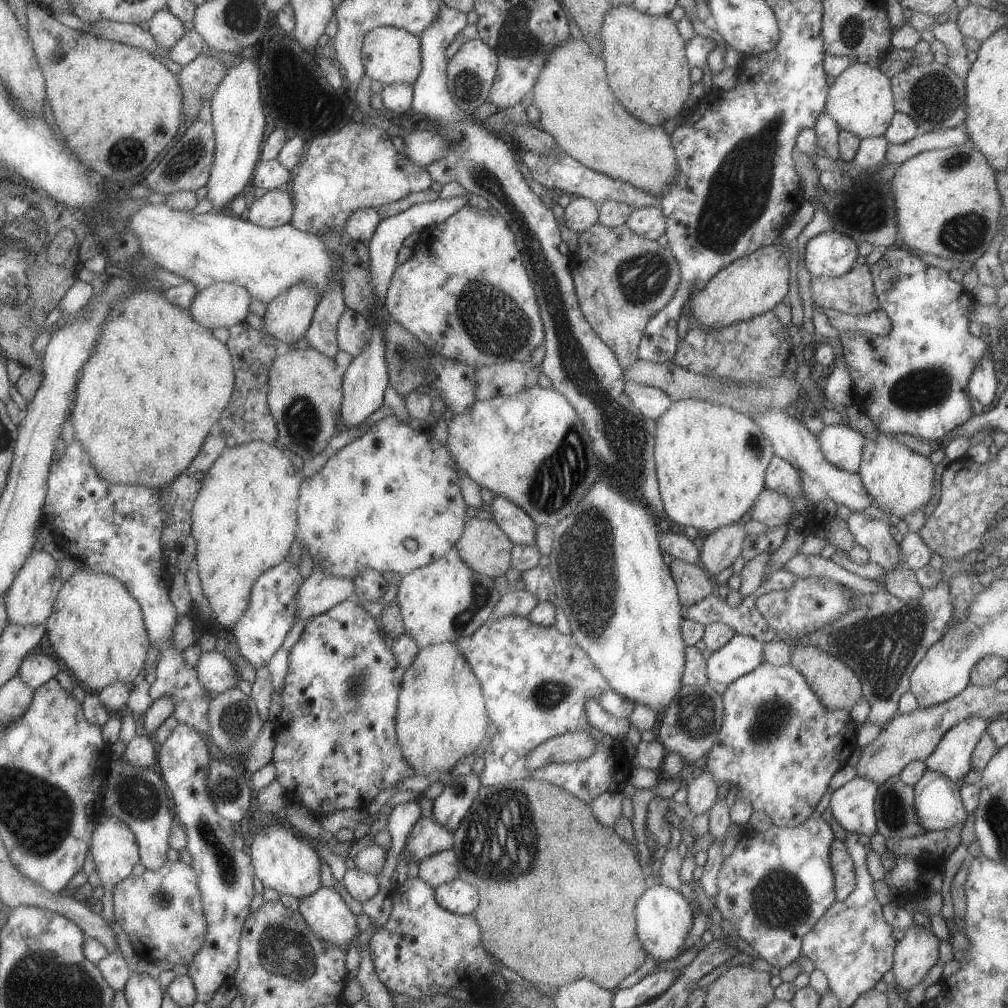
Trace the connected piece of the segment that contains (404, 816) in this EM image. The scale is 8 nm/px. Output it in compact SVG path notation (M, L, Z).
M418 799L408 801L407 803L398 804L395 808L390 809L387 818L387 828L392 837L392 844L388 850L387 860L382 872L384 878L378 882L388 880L394 872L398 861L403 857L402 850L406 844L408 835L412 832L416 822L422 814Z

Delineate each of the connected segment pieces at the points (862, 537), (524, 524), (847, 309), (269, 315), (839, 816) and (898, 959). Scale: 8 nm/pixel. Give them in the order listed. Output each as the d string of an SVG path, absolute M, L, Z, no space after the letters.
M852 512L847 520L855 544L869 552L869 562L877 564L884 574L891 573L898 564L899 538L890 534L889 526L882 520L872 520Z
M494 497L492 514L496 524L514 545L536 547L537 524L519 506L504 497Z
M858 264L842 276L812 276L811 298L820 309L834 309L849 315L863 315L879 309L869 265Z
M308 285L285 290L267 304L264 332L292 347L306 336L318 303L317 291Z
M856 776L831 794L830 812L844 831L869 837L878 833L875 813L878 787Z
M916 924L907 928L902 939L897 941L892 970L897 982L895 987L902 997L918 986L938 962L940 943L932 930Z

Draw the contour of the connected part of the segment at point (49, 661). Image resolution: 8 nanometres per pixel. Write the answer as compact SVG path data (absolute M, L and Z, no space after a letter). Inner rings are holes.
M35 651L25 656L18 675L33 691L46 684L60 672L57 660Z

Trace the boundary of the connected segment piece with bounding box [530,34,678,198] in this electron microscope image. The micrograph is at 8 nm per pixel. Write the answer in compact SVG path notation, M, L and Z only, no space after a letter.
M569 34L569 37L563 43L560 42L552 46L552 48L549 48L546 56L547 58L543 64L541 73L530 94L533 102L532 105L540 112L540 117L536 125L544 129L549 135L552 135L557 140L557 143L564 153L575 158L578 162L584 164L584 166L596 172L604 173L612 178L624 180L625 183L633 184L634 187L641 188L642 191L651 192L653 195L661 198L668 183L671 183L671 180L676 176L678 170L676 153L671 141L670 128L660 125L647 125L644 121L638 120L635 116L632 116L631 112L628 112L628 109L615 97L615 94L610 88L609 82L607 81L607 70L603 57L596 56L592 52L590 45L583 38L575 38Z

